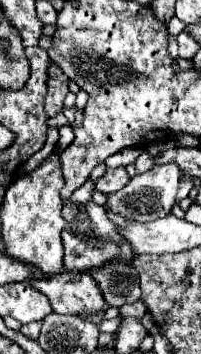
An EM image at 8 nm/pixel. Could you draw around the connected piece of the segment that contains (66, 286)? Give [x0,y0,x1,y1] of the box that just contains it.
[30,273,104,317]

